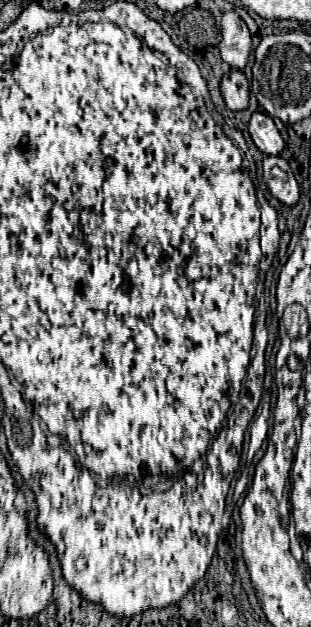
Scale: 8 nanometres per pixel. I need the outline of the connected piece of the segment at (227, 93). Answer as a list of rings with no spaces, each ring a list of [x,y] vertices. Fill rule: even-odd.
[[[231,68],[223,76],[221,94],[231,110],[245,110],[249,106],[249,82],[239,68]]]

